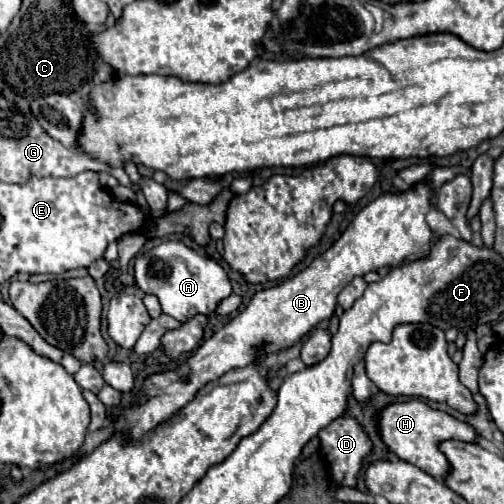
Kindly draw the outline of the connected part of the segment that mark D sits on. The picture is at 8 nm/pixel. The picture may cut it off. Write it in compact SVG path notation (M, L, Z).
M341 416L319 432L319 442L331 480L339 486L355 488L363 460L373 452L373 442L365 428L355 418Z

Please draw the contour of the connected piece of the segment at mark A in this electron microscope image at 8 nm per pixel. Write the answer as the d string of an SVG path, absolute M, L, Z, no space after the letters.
M165 240L155 248L135 258L135 280L145 294L159 298L165 314L183 322L195 314L211 316L221 300L231 294L231 282L227 272L211 258L197 254L179 240Z

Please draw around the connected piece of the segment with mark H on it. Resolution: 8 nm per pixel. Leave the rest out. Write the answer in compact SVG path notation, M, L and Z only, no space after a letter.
M407 400L397 402L381 412L381 436L383 442L389 446L393 454L397 454L401 460L415 464L423 472L431 474L433 478L447 478L451 474L451 464L445 458L445 454L439 450L439 444L443 440L461 440L461 442L477 442L477 432L467 422L461 422L447 412L439 412L429 408L421 400Z

